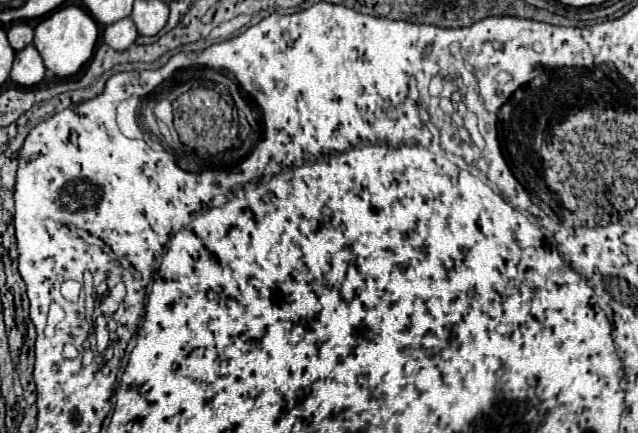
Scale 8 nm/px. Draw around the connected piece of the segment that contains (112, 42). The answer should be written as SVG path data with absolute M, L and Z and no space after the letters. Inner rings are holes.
M125 17L125 19L121 19L121 21L105 27L105 31L103 31L103 41L105 41L109 47L117 49L117 51L125 51L125 49L129 49L129 45L135 43L137 35L139 35L139 33L137 33L137 29L135 29L135 23L133 23L129 17Z

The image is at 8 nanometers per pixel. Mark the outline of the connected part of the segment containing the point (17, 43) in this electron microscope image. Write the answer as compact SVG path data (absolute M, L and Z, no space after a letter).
M15 23L9 31L9 43L15 51L21 51L23 47L31 45L33 43L33 29L27 25L27 23Z

